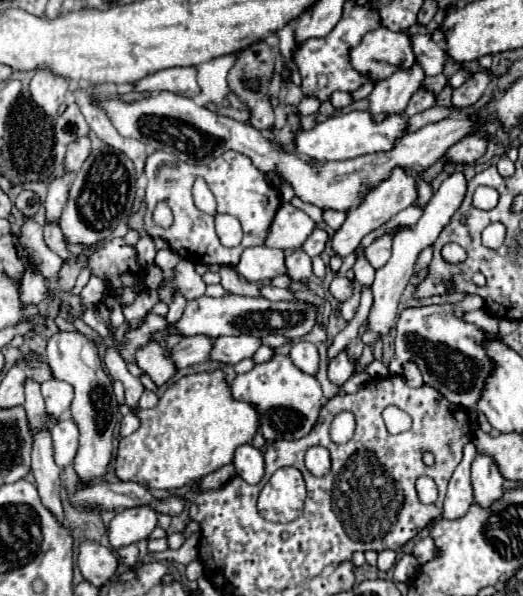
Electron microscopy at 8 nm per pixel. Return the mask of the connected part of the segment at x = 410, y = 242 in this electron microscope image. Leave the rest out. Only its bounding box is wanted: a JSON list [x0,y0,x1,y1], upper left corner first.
[361,172,467,346]

